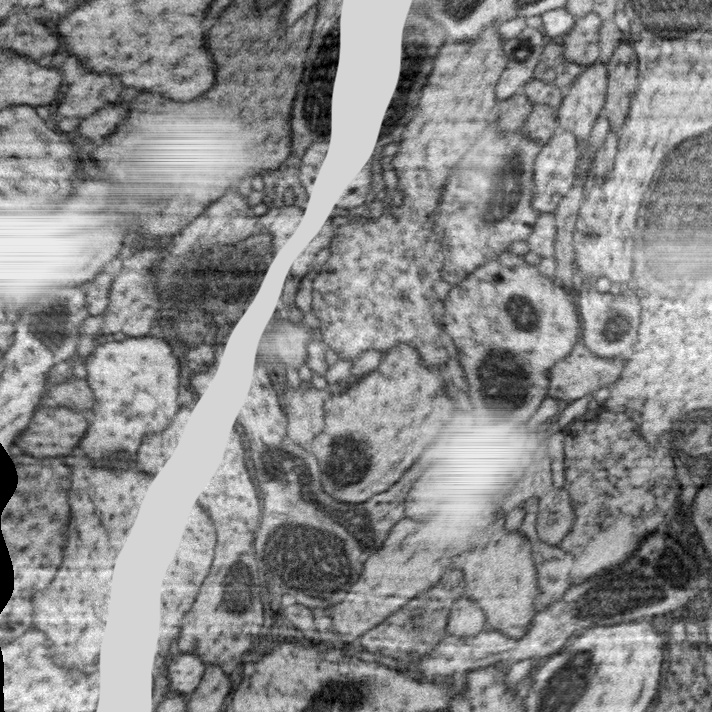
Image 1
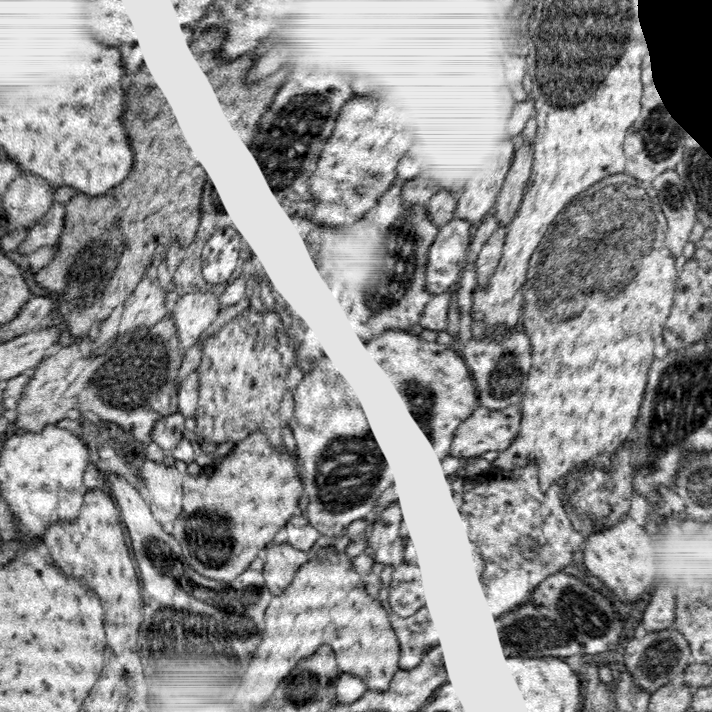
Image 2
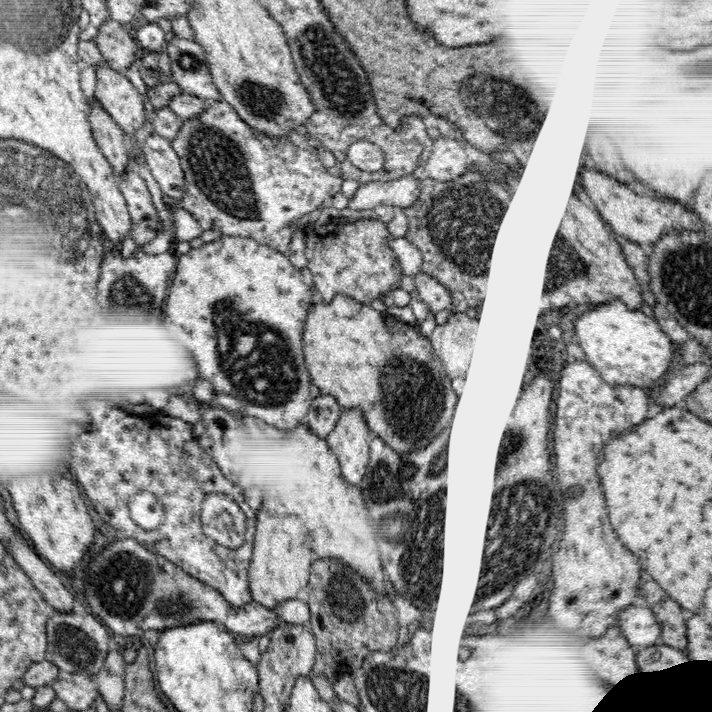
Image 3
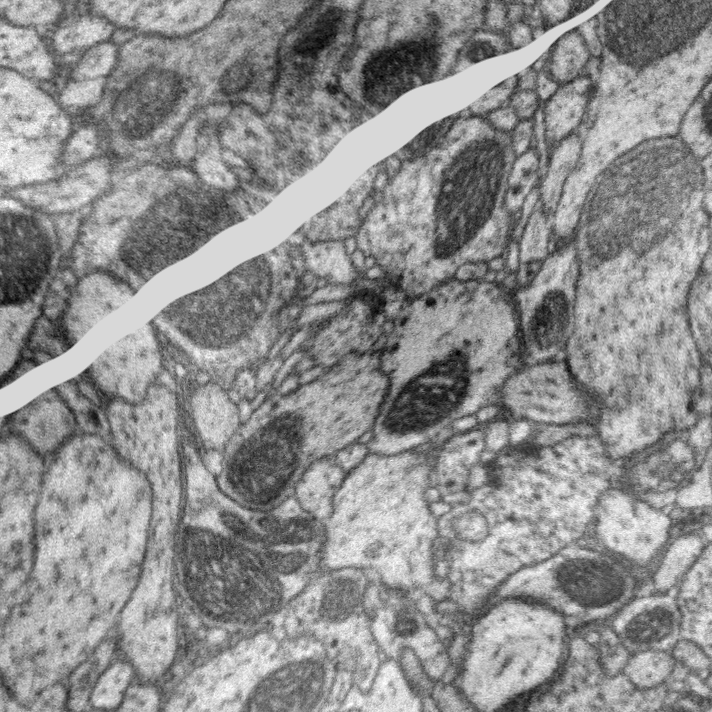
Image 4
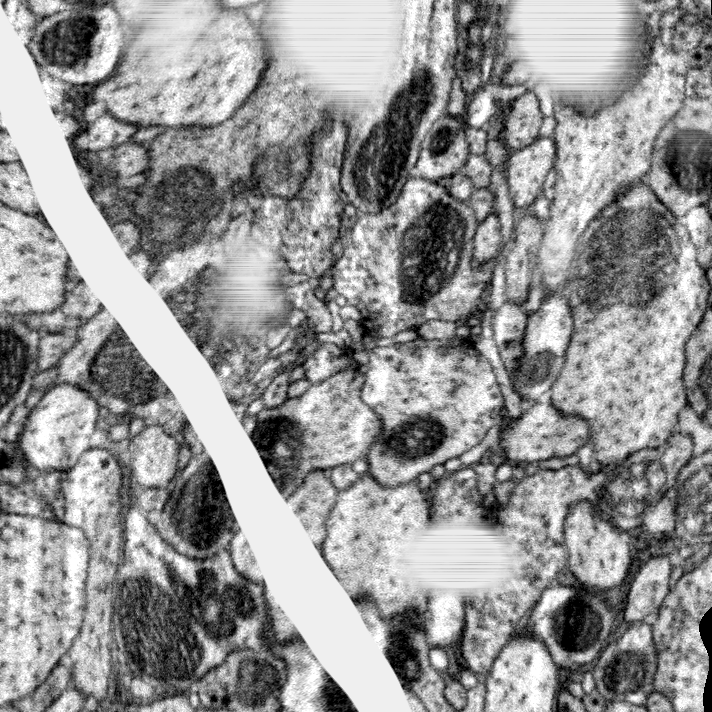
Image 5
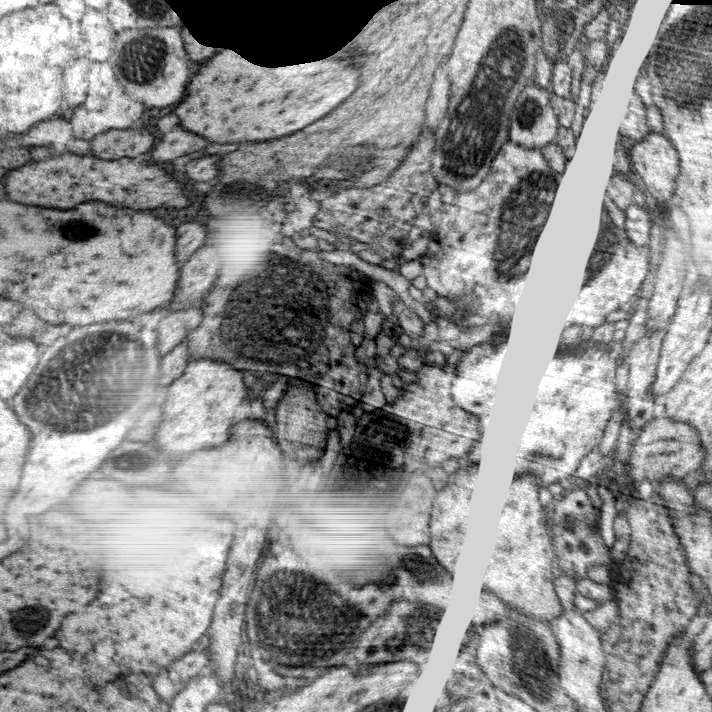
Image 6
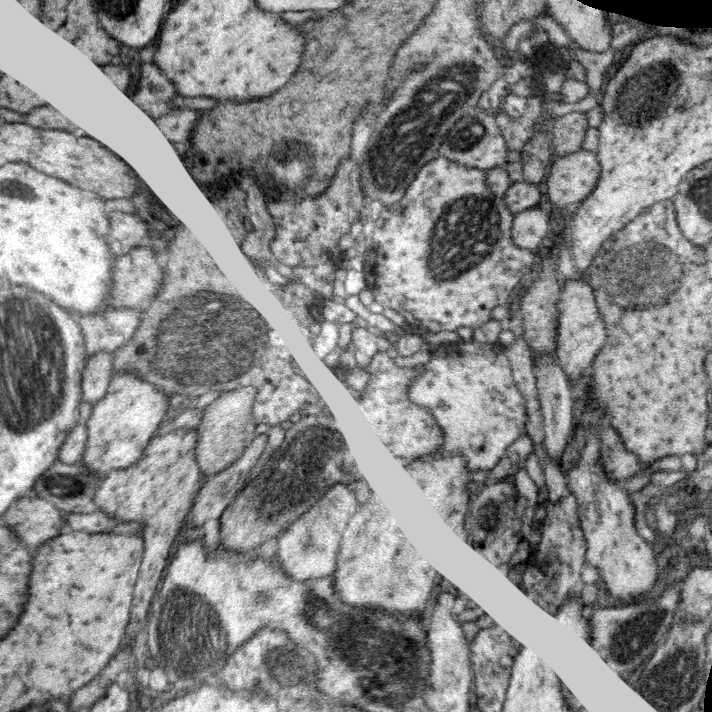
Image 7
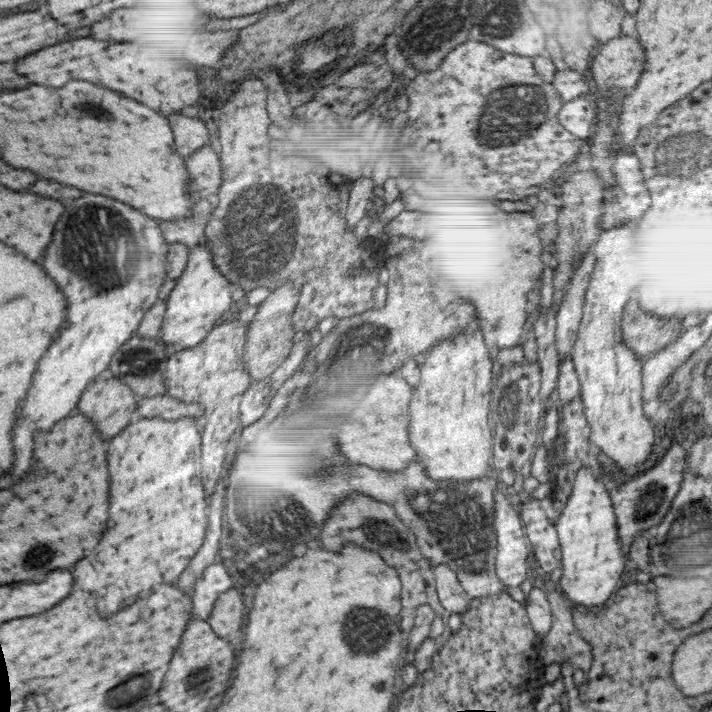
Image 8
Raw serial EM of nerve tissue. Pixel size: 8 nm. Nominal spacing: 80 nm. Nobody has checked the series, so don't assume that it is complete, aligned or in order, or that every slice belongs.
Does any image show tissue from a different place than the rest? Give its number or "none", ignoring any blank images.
none

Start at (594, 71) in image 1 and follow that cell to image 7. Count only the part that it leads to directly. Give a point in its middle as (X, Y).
(572, 176)

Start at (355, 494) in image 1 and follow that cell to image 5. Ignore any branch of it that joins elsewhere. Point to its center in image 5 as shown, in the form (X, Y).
(324, 429)

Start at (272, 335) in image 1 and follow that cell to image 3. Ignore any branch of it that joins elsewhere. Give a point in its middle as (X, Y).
(436, 297)

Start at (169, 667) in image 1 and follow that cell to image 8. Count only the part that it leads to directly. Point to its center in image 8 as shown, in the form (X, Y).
(216, 579)

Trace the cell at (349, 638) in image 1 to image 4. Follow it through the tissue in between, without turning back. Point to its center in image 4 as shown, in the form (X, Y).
(375, 525)

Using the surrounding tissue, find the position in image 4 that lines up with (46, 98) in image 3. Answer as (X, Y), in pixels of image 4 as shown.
(623, 114)

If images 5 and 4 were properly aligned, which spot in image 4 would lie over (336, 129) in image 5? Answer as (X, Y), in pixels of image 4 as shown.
(336, 31)

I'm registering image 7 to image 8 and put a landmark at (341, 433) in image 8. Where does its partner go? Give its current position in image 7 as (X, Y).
(288, 534)

